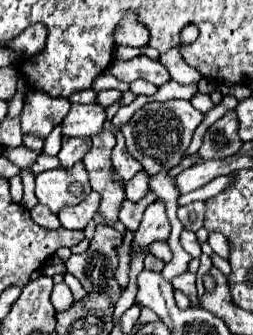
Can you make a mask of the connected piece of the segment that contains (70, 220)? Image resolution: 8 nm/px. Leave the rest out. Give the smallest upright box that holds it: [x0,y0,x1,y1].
[57,192,101,230]

